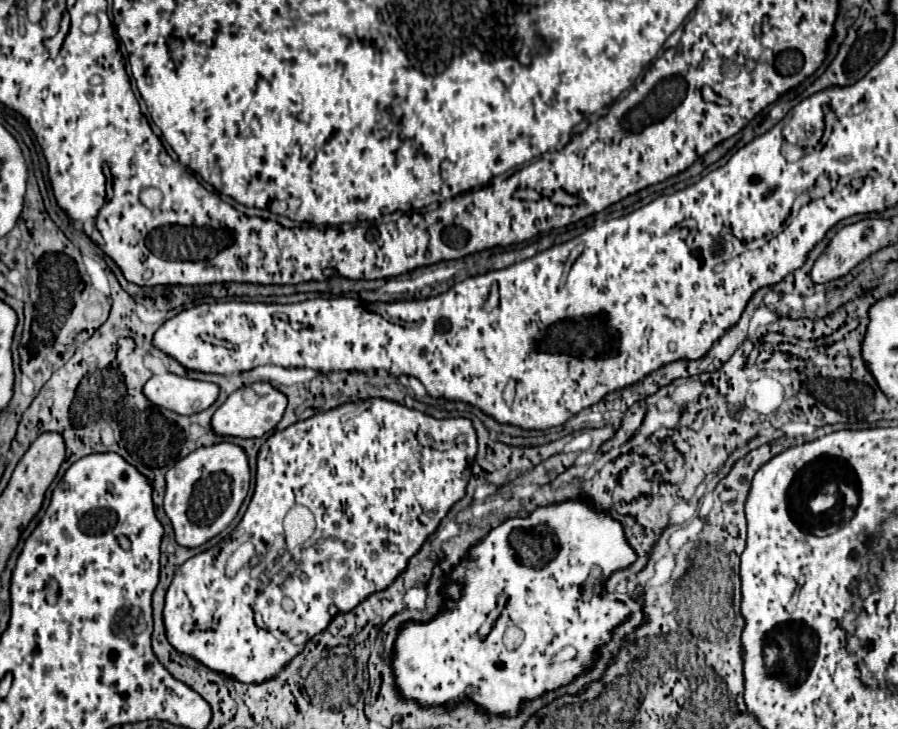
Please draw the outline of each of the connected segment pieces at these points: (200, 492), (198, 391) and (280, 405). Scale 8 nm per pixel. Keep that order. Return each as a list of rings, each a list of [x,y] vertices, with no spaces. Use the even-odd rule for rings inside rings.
[[[218,442],[210,448],[198,448],[198,452],[190,452],[190,456],[178,460],[168,472],[166,472],[166,496],[164,496],[164,510],[168,518],[172,520],[176,542],[188,548],[200,546],[220,534],[238,514],[250,486],[250,466],[248,456],[242,452],[242,448],[234,442]]]
[[[164,372],[160,376],[152,376],[144,384],[144,394],[158,406],[190,416],[212,406],[220,394],[220,386]]]
[[[254,382],[228,396],[228,400],[212,416],[212,430],[220,436],[260,438],[266,432],[276,428],[276,424],[284,416],[286,404],[288,404],[288,398],[278,388],[274,388],[270,382]]]

